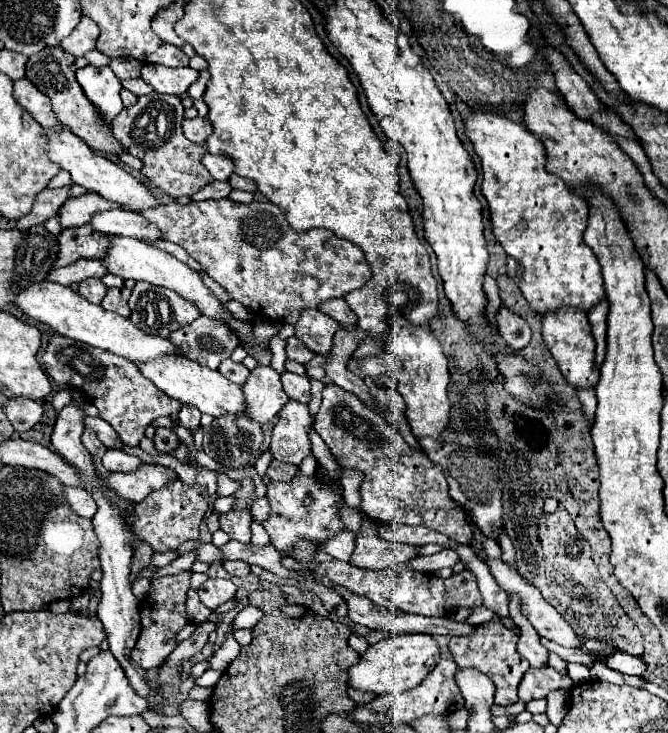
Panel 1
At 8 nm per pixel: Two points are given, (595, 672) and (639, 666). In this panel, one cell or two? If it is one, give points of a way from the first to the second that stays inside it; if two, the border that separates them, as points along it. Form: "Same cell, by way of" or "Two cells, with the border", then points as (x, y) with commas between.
Two cells, with the border (603, 661), (605, 665), (607, 665), (607, 667), (624, 674)

